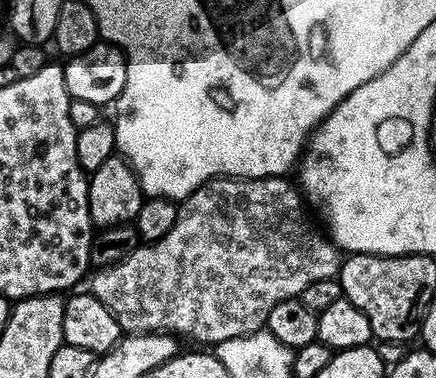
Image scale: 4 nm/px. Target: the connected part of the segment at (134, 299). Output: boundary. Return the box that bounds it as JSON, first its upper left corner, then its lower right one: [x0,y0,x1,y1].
[90,177,342,347]

